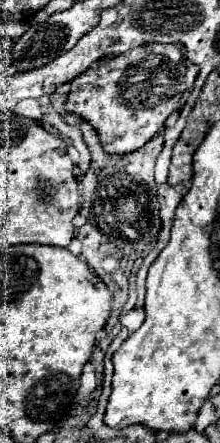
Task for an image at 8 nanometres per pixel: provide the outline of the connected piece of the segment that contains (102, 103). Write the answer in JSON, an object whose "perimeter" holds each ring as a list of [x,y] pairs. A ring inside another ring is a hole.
{"perimeter":[[[143,45],[129,53],[105,59],[71,83],[65,111],[87,119],[99,135],[103,149],[111,155],[125,155],[141,149],[173,111],[181,111],[185,93],[183,45]]]}

